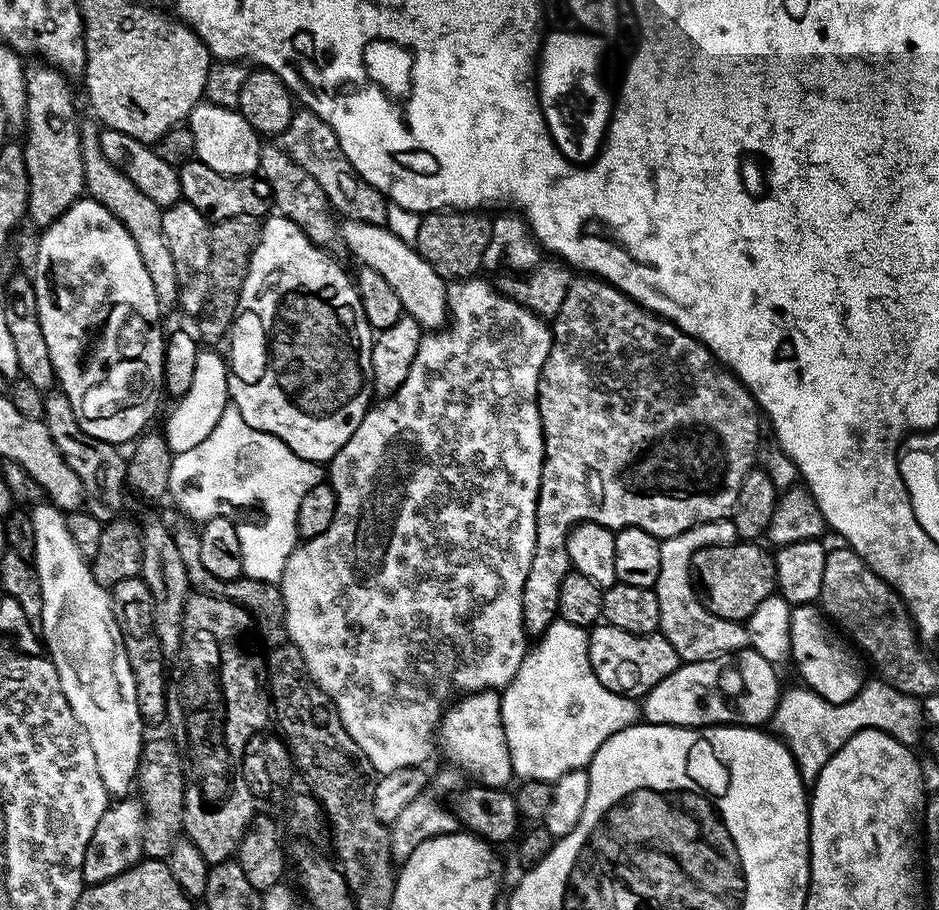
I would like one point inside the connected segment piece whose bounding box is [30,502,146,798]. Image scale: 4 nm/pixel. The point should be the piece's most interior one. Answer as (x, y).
(82, 638)

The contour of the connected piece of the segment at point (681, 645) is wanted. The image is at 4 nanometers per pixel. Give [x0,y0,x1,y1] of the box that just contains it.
[656,519,749,661]

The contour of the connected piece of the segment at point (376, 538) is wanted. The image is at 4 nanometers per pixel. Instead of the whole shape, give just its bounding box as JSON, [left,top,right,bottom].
[278,279,552,774]

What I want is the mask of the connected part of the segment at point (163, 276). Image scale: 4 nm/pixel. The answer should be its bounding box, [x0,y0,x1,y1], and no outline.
[80,122,178,306]

